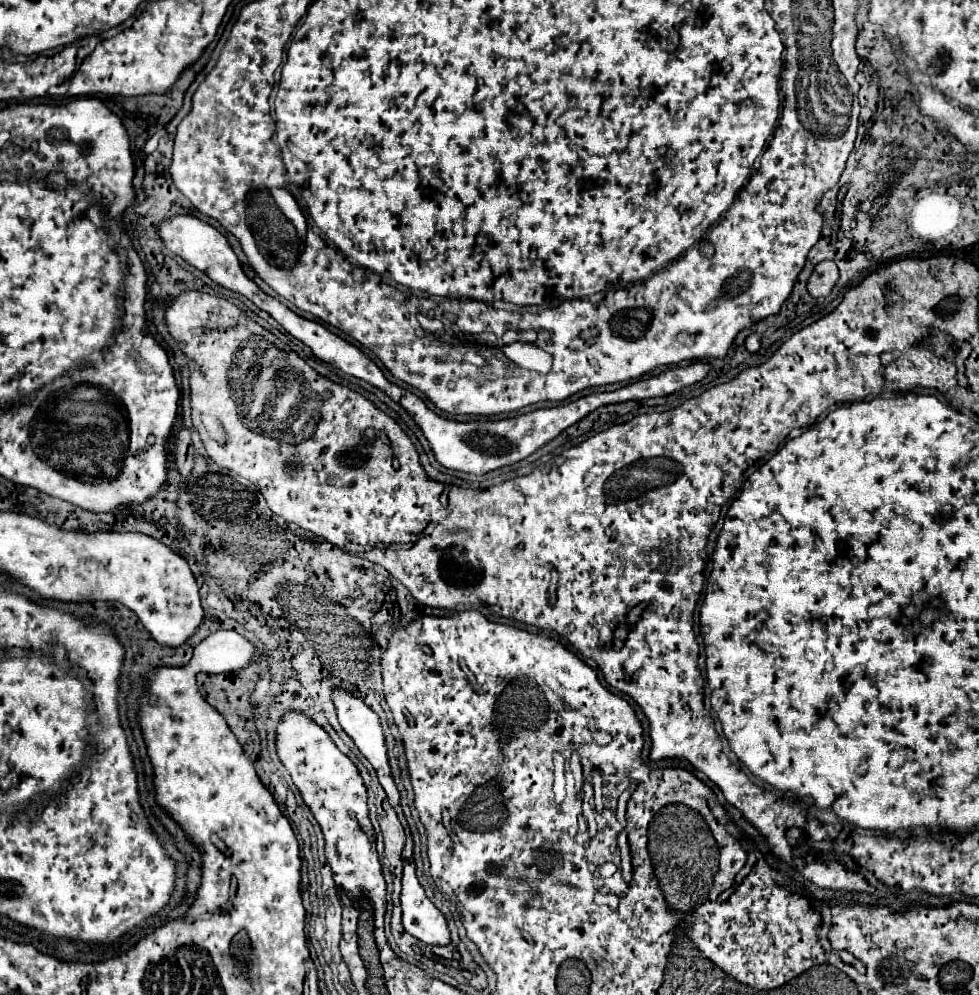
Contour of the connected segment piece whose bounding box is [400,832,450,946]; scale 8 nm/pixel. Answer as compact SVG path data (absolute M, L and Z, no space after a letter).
M406 834L406 844L402 850L404 872L402 872L402 926L414 938L426 944L446 946L450 944L450 932L446 926L446 918L442 912L426 898L422 886L414 874L414 860L412 860L412 836Z

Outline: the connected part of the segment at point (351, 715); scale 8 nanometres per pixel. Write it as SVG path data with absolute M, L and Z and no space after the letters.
M340 686L334 688L334 692L332 692L332 702L334 702L334 706L336 706L336 714L338 714L338 722L340 722L342 730L354 740L354 744L356 744L356 748L362 752L362 756L374 766L376 776L378 776L378 782L380 782L380 786L384 788L384 792L386 792L386 796L388 796L388 802L390 802L392 808L396 810L396 814L398 814L400 822L404 824L404 828L408 830L406 818L404 818L402 808L400 808L400 794L398 794L398 788L396 788L392 776L390 776L388 754L386 754L386 740L384 740L384 732L382 732L378 714L376 714L372 708L368 708L360 698L356 698L354 694L350 694L348 690L344 690L344 688L340 688Z

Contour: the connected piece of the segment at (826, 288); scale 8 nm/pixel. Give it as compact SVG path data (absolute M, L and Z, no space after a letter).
M824 260L820 264L816 264L810 280L808 280L808 292L814 298L820 296L828 296L830 290L834 288L834 284L838 282L838 268L832 260Z

